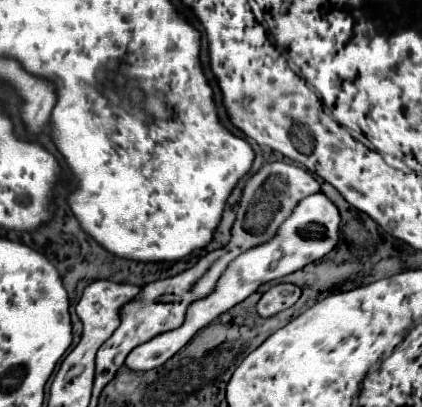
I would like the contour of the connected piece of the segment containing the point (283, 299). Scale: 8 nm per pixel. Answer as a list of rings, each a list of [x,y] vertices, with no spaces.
[[[278,283],[270,287],[256,305],[256,311],[262,317],[272,317],[288,307],[292,307],[300,299],[300,287],[292,283]]]

